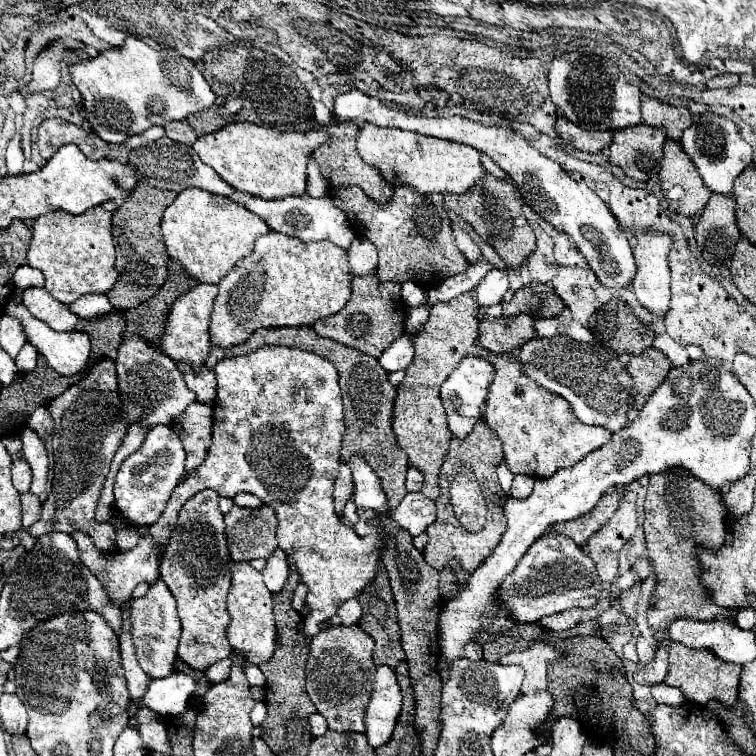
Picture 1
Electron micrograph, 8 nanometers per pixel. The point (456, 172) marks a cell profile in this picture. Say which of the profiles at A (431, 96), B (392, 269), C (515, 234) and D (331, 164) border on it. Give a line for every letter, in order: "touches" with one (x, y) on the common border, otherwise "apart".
A: apart
B: touches (411, 186)
C: touches (469, 187)
D: touches (368, 162)

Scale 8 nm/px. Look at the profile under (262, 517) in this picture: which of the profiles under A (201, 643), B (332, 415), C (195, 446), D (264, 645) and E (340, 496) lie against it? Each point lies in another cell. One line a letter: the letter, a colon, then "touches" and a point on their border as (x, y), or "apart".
A: touches (226, 539)
B: touches (277, 522)
C: apart
D: touches (241, 561)
E: apart

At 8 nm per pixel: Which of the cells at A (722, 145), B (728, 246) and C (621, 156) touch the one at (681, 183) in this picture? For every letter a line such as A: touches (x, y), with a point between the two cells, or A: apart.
A: touches (695, 167)
B: touches (701, 210)
C: touches (660, 160)

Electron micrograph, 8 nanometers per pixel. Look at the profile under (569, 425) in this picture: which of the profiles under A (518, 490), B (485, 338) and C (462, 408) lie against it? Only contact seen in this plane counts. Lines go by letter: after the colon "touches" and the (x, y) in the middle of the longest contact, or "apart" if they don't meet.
A: touches (525, 474)
B: touches (494, 352)
C: touches (491, 383)

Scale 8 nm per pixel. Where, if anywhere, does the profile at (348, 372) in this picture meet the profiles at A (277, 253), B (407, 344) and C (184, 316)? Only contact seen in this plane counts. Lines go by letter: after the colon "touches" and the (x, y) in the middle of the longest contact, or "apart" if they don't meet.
A: touches (256, 330)
B: touches (382, 366)
C: touches (206, 354)

